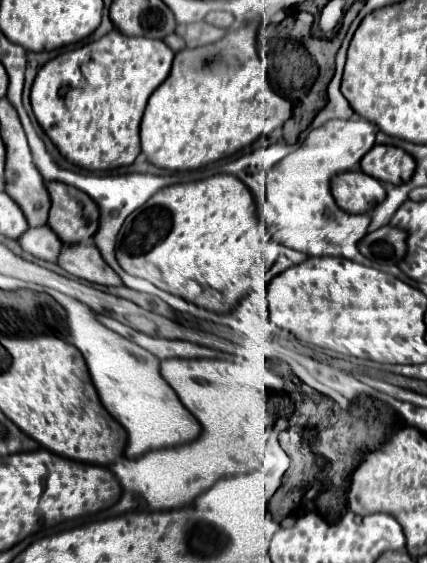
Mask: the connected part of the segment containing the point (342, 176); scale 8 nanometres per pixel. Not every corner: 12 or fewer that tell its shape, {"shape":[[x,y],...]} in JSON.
{"shape":[[360,170],[332,178],[332,196],[348,214],[364,214],[386,198]]}

